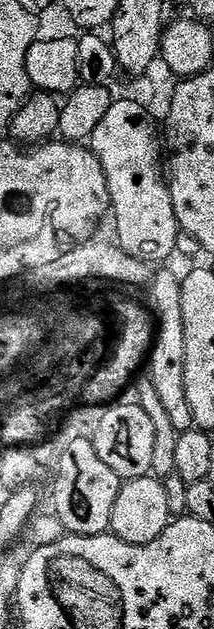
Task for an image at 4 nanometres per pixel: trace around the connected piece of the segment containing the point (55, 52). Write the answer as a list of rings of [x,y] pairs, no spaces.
[[[71,38],[51,41],[38,39],[34,42],[31,50],[27,50],[27,74],[29,75],[30,85],[43,92],[62,94],[61,92],[69,92],[75,86],[78,88],[72,92],[68,99],[64,99],[58,128],[60,135],[66,141],[72,143],[88,141],[92,132],[115,101],[114,95],[110,94],[109,91],[111,90],[106,85],[78,85],[81,78],[79,74],[79,46],[77,40]]]

